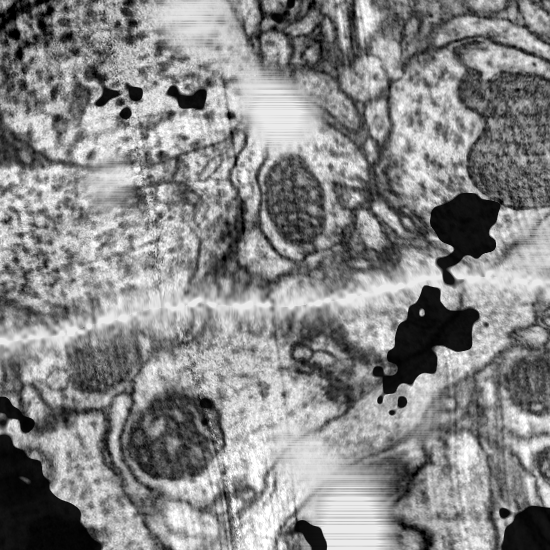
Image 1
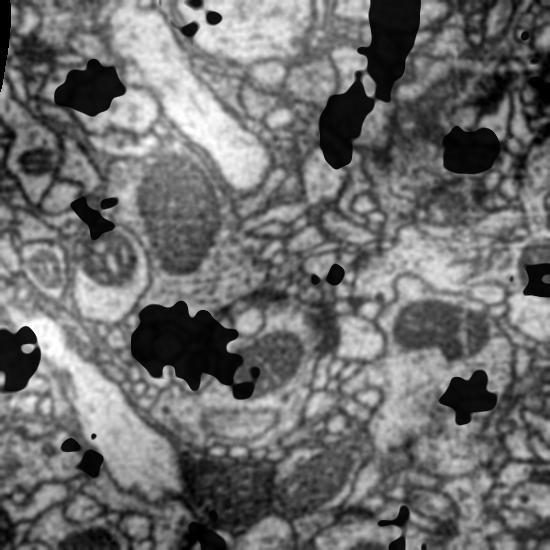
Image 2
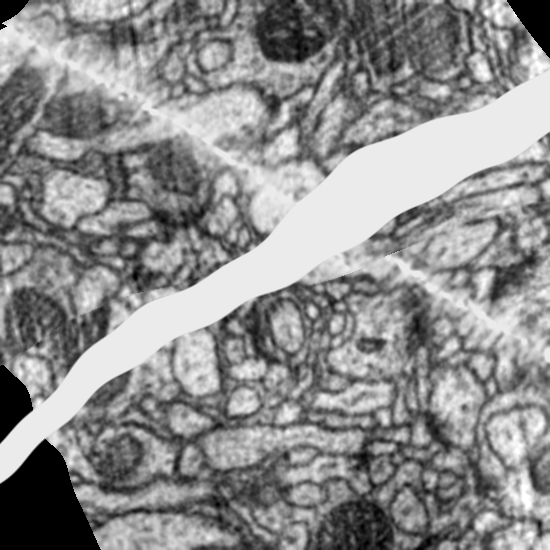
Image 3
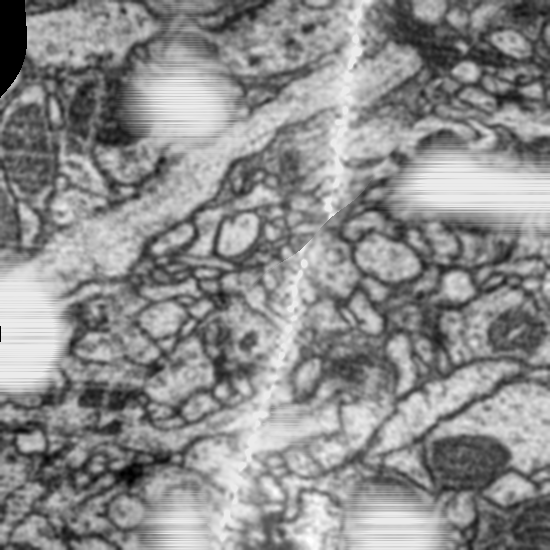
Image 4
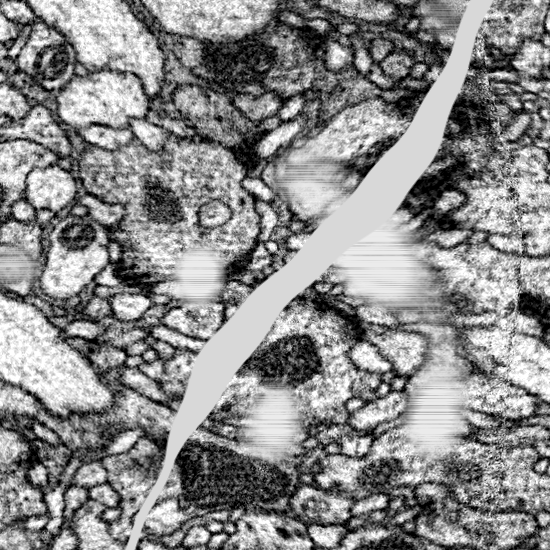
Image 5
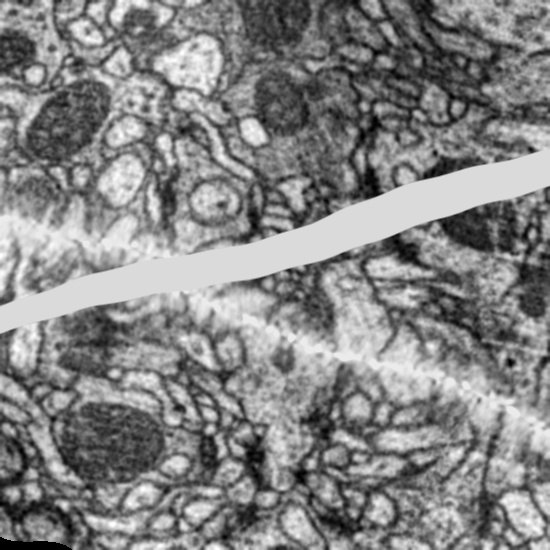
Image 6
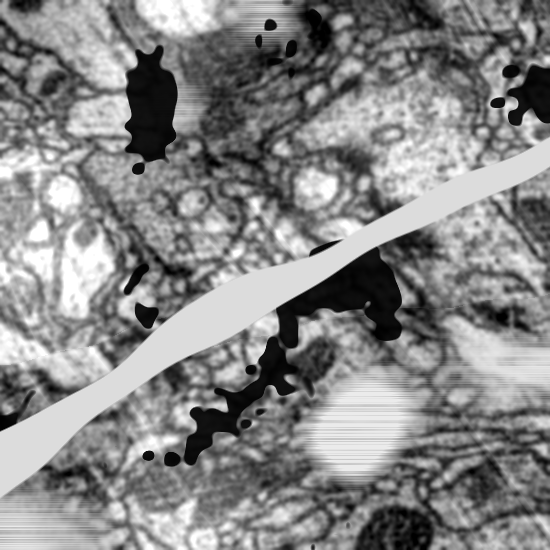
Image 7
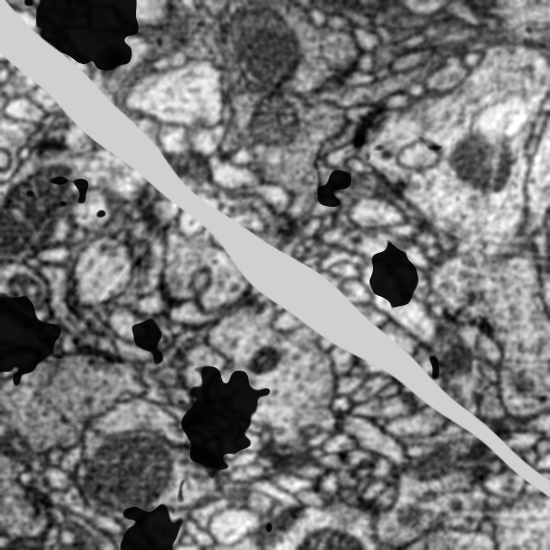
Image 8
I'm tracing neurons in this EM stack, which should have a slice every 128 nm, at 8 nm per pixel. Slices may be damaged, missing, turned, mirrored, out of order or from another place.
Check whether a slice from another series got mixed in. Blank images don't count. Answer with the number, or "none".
1

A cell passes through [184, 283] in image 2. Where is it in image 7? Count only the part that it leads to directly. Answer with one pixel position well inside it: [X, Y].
[130, 180]

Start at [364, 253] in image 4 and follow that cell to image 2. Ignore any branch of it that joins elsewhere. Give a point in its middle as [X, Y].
[102, 294]

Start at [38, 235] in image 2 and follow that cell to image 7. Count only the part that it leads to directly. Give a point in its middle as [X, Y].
[42, 259]

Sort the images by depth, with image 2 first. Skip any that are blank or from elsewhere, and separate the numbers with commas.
2, 5, 7, 8, 6, 3, 4

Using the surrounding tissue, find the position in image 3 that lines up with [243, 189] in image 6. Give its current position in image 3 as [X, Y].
[213, 246]

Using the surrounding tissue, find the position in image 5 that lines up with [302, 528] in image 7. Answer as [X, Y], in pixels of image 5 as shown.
[282, 540]

